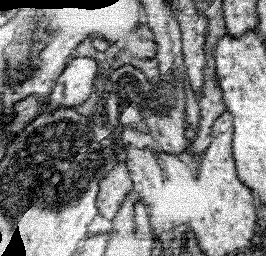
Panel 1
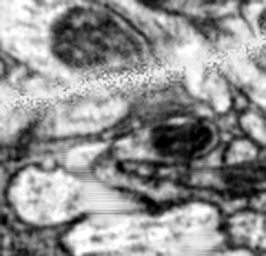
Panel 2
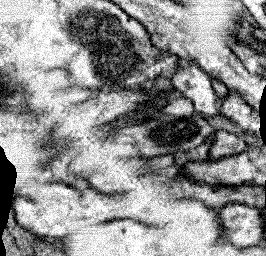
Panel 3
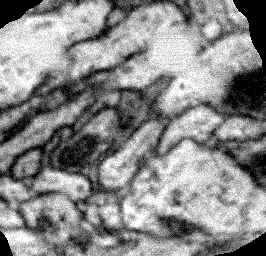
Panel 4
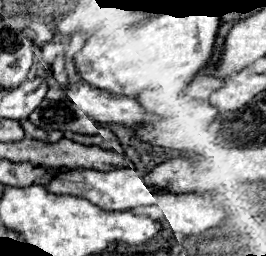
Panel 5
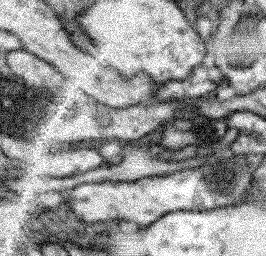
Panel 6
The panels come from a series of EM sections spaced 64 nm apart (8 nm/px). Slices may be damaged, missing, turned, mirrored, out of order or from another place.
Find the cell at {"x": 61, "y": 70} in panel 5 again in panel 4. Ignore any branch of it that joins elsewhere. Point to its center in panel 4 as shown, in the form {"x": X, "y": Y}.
{"x": 89, "y": 211}

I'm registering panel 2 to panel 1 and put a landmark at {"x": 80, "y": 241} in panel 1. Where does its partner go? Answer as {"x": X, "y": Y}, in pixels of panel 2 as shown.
{"x": 6, "y": 54}

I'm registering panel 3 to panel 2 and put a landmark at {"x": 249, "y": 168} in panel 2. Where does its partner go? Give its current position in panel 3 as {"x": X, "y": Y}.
{"x": 232, "y": 163}

